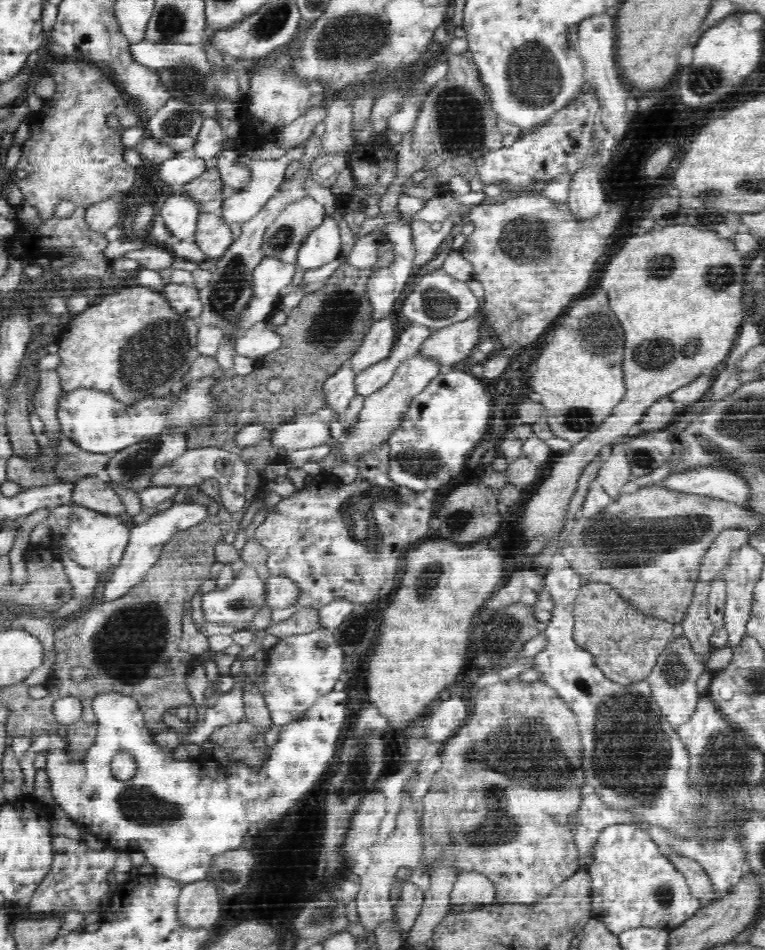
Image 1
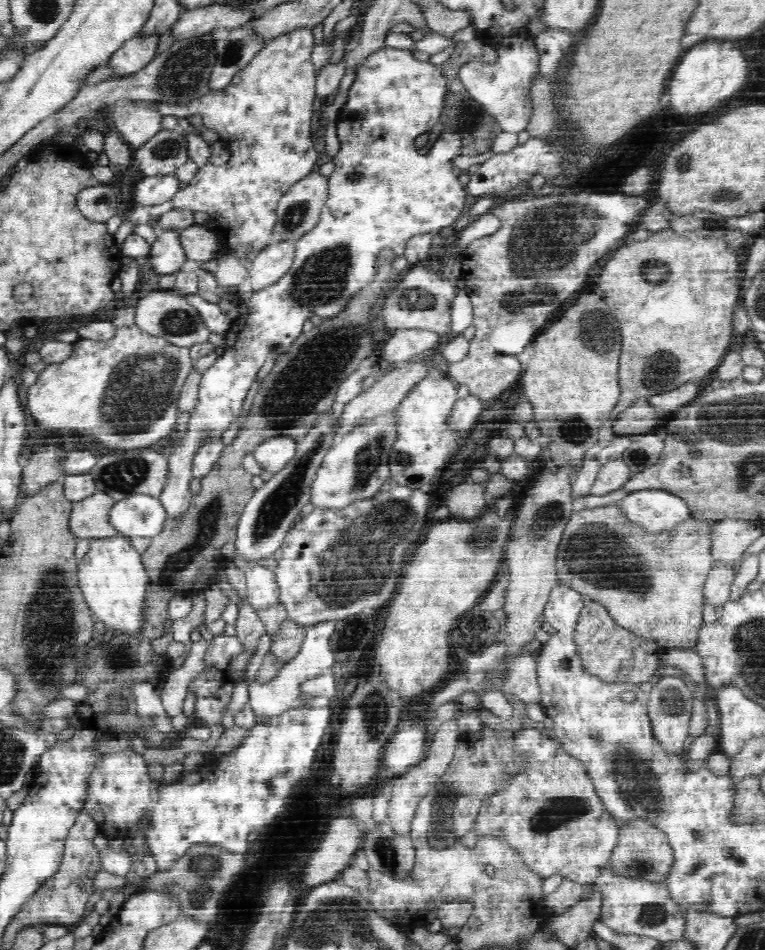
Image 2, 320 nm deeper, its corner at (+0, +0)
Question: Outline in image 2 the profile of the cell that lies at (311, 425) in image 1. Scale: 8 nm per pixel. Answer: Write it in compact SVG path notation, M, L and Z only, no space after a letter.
M274 436L259 444L253 455L263 470L271 473L280 472L294 458L297 440L289 436Z

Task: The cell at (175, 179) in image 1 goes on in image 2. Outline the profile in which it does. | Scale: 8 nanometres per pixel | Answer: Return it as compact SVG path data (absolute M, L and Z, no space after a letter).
M158 174L141 179L134 189L131 206L158 206L168 202L180 189L179 180L174 174Z

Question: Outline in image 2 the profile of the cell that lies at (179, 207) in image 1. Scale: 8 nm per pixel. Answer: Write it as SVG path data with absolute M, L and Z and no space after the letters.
M160 230L156 242L151 245L148 259L152 270L158 275L180 271L180 266L187 259L180 242L180 230Z

